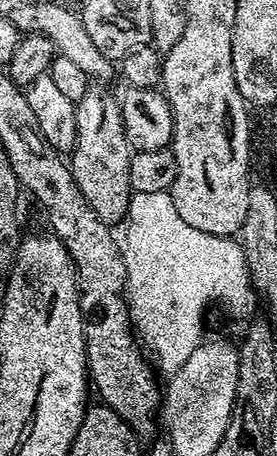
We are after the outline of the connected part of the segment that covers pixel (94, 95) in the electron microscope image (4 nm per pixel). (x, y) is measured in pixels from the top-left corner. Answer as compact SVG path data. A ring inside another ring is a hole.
M90 85L83 100L76 102L77 108L77 142L71 151L71 169L75 176L75 184L79 184L79 192L83 192L83 200L91 204L95 216L107 224L120 223L129 213L129 159L131 151L129 141L123 132L123 116L120 101L109 90L100 90L100 85Z

